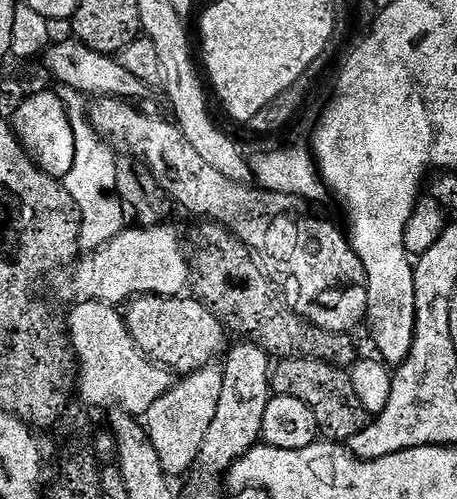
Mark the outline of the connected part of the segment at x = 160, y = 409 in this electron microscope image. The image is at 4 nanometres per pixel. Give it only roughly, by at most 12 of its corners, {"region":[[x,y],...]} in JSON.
{"region":[[224,369],[189,372],[142,417],[169,477],[196,465]]}

